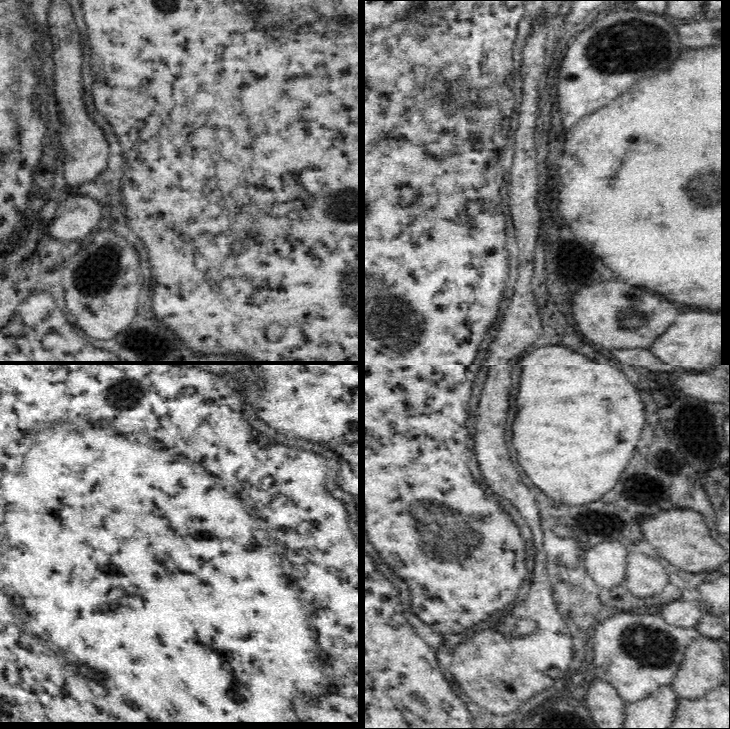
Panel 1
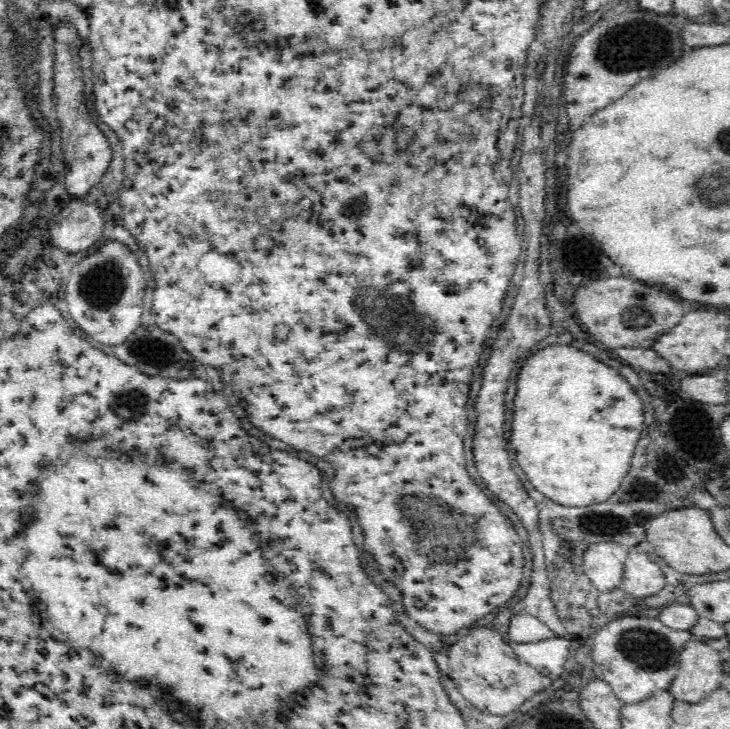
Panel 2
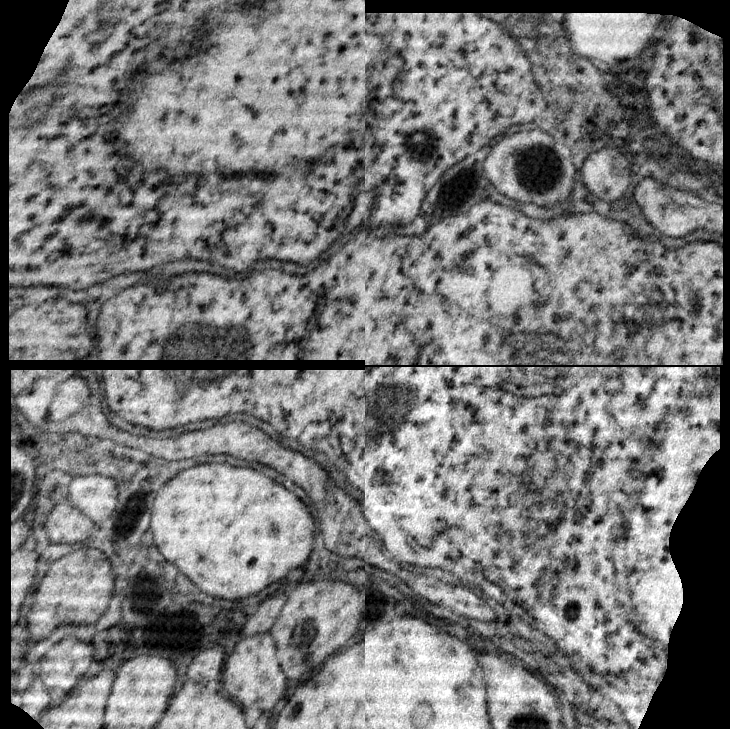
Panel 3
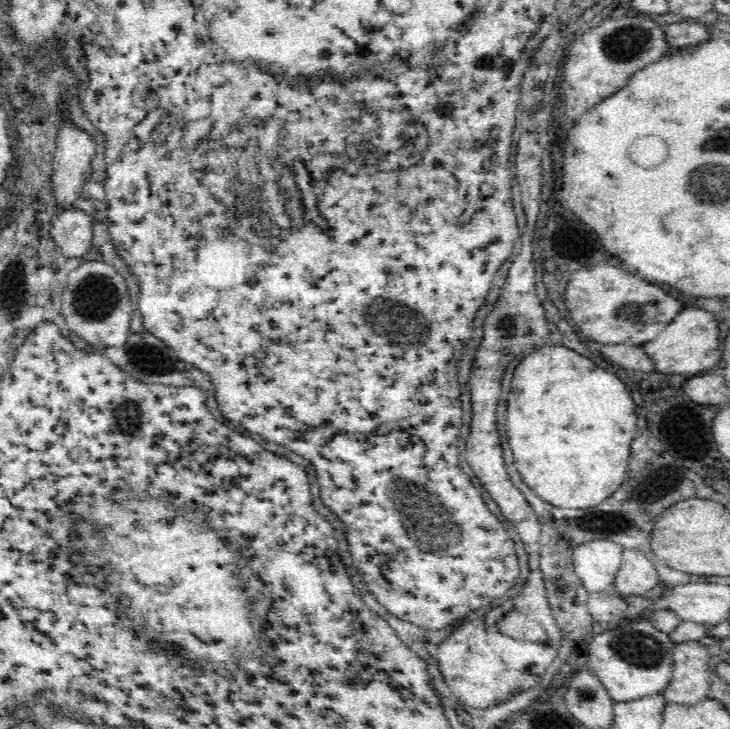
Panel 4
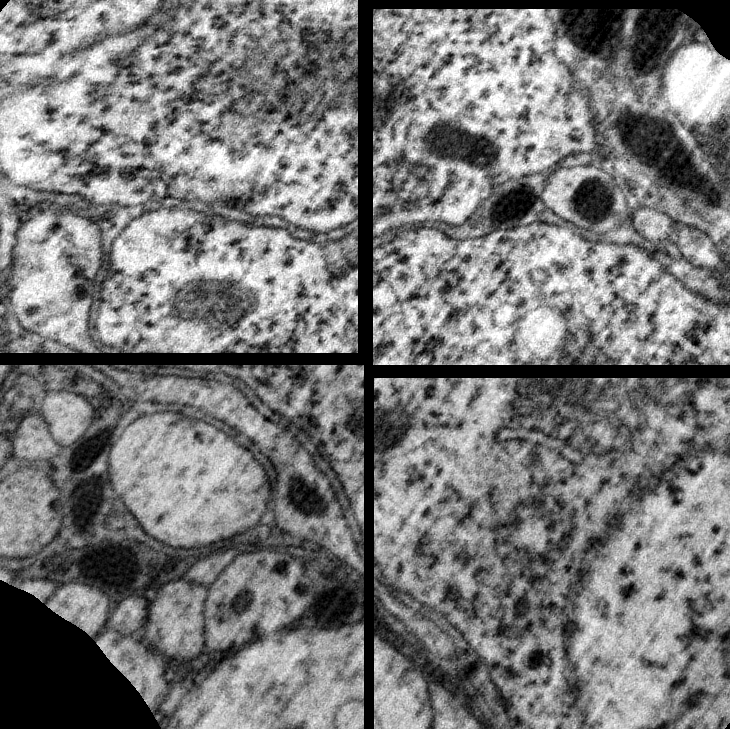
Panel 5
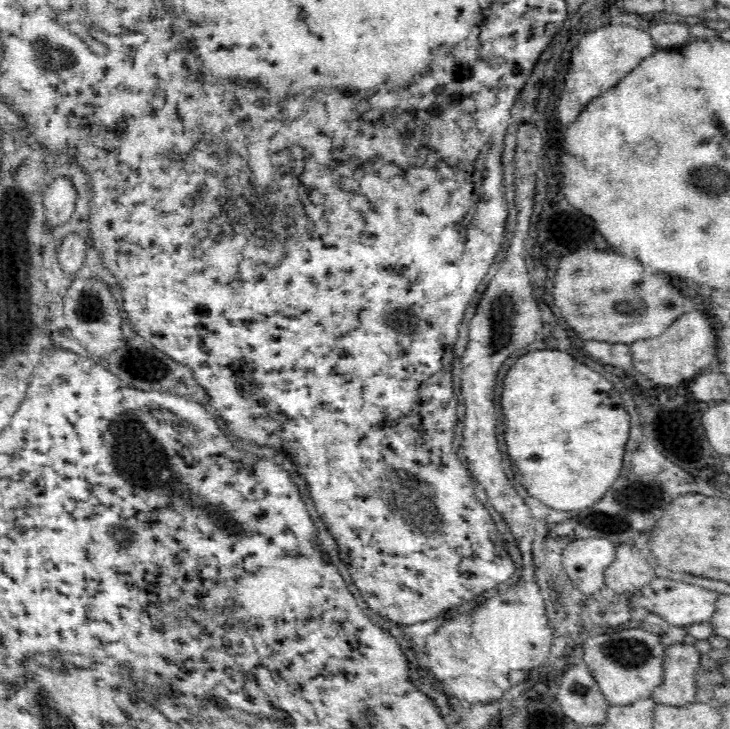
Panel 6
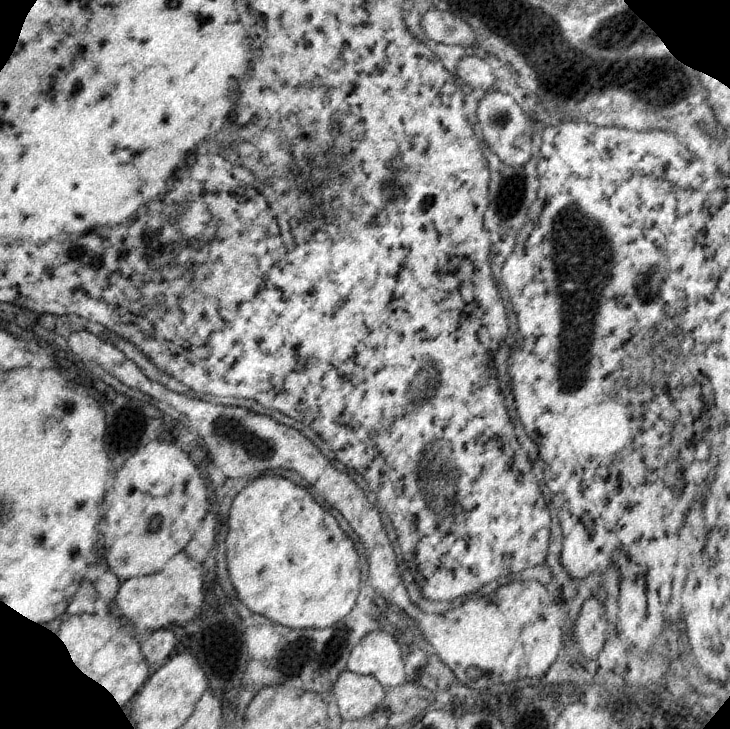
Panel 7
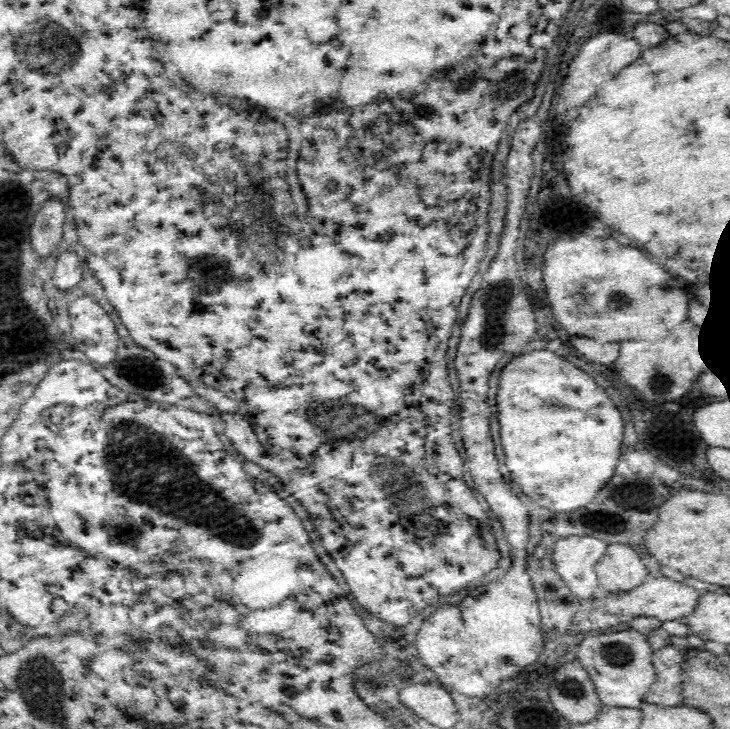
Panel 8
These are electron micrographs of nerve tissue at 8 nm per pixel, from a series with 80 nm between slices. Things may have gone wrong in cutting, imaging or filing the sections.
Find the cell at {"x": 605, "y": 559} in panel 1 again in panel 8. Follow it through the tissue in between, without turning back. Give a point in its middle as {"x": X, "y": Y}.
{"x": 575, "y": 558}

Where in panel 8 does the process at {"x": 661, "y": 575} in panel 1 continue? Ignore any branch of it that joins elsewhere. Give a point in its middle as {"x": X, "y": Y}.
{"x": 620, "y": 569}

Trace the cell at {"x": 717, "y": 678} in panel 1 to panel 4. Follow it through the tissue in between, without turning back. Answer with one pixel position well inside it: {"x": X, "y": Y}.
{"x": 689, "y": 684}

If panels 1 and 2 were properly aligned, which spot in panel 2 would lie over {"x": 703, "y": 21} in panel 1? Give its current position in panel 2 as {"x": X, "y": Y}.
{"x": 713, "y": 21}

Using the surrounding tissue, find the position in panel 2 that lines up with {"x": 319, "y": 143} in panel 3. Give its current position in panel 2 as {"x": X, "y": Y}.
{"x": 193, "y": 508}

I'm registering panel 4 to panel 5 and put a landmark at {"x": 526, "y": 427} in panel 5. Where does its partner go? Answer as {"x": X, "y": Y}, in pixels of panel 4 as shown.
{"x": 307, "y": 215}

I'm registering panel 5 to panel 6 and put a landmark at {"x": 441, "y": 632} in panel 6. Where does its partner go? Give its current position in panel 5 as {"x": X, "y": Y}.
{"x": 102, "y": 243}

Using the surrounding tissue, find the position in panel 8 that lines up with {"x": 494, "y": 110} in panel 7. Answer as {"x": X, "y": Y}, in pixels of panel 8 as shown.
{"x": 86, "y": 302}

